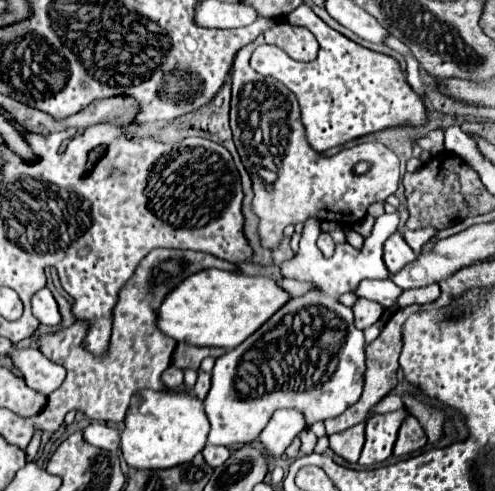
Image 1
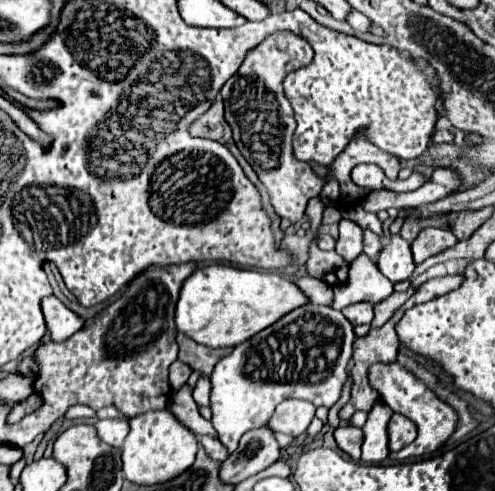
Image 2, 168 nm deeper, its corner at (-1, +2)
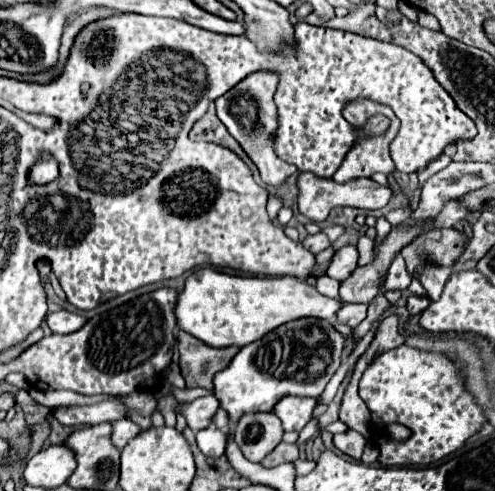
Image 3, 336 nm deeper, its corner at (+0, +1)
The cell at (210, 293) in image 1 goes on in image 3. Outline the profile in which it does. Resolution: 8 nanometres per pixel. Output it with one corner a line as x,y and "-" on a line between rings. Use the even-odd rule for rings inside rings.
203,267
187,277
185,289
177,297
175,317
185,333
201,339
209,347
243,347
299,317
331,319
341,305
341,299
325,297
313,285
295,277
239,277

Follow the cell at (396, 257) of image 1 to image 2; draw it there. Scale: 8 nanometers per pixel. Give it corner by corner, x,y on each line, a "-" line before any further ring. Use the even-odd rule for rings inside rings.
392,236
378,256
378,268
392,284
408,280
414,272
410,244
402,242
400,236

